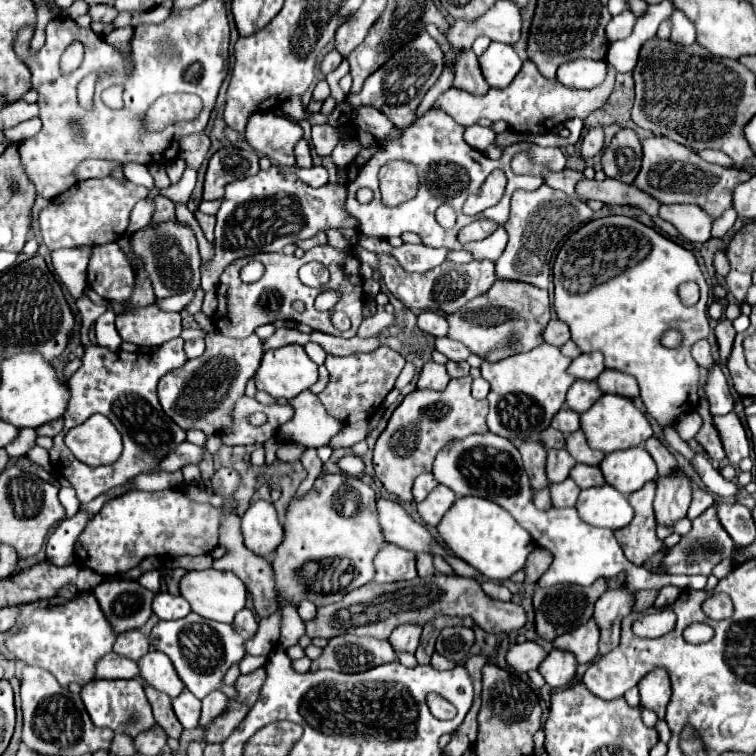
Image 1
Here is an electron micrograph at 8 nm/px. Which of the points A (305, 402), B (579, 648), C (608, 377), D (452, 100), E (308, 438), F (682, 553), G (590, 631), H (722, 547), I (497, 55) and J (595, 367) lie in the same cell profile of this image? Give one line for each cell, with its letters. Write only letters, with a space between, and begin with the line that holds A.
A E
B G
C
D
F H
I
J

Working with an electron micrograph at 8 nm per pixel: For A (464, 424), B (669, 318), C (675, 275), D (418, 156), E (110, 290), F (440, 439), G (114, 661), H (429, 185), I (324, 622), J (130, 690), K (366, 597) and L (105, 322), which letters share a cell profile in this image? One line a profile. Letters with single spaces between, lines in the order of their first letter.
A F
B C
D H
E
G
I K
J
L

